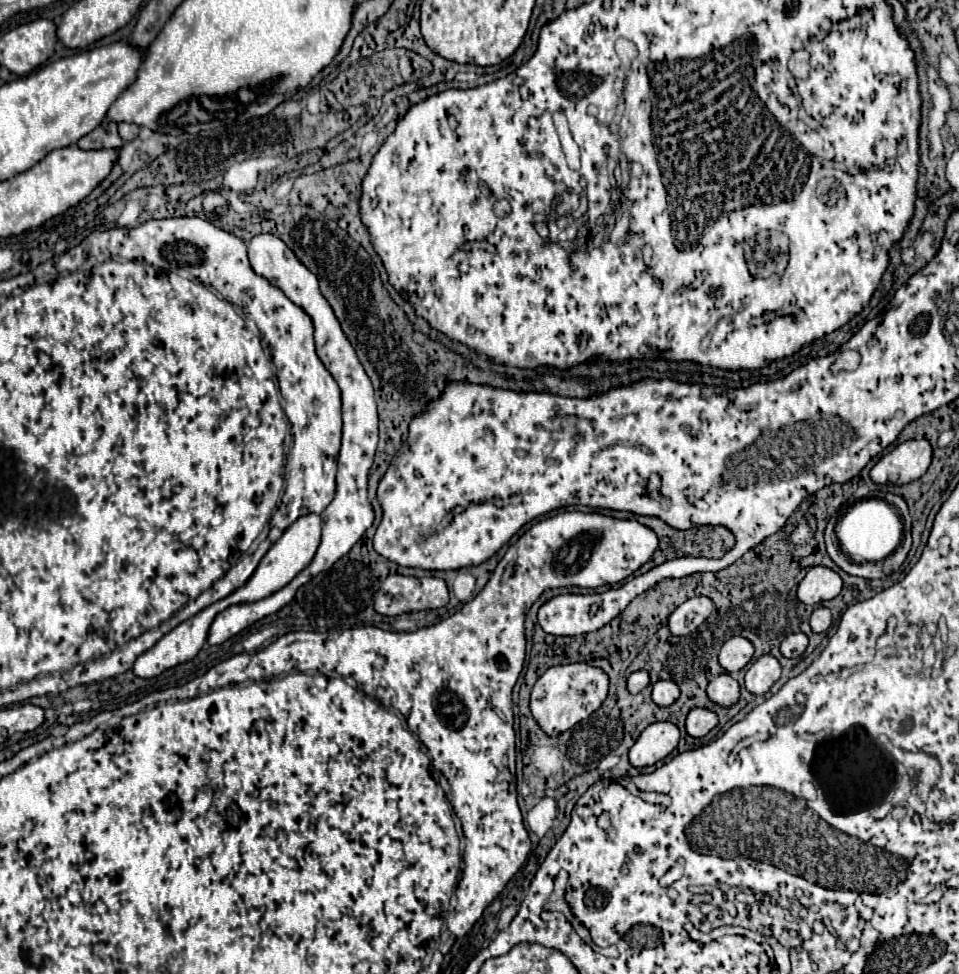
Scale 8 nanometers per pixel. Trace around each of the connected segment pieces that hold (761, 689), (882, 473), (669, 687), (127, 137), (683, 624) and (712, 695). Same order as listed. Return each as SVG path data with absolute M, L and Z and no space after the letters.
M764 654L748 666L746 688L752 694L766 694L770 690L770 686L780 678L780 674L782 674L782 668L780 668L778 660L770 654Z
M912 438L884 454L870 476L876 484L908 484L918 480L932 462L932 444L926 438Z
M658 680L652 686L652 700L658 706L670 706L678 696L680 696L680 690L678 690L676 682L672 682L672 680Z
M118 122L118 132L120 132L120 138L124 140L124 142L130 142L130 140L134 140L136 136L138 136L138 126L136 124L128 124L128 122Z
M694 596L680 604L668 618L668 626L672 634L686 636L694 632L714 610L714 604L708 596Z
M720 674L708 682L708 698L720 706L732 706L740 698L738 682L730 674Z

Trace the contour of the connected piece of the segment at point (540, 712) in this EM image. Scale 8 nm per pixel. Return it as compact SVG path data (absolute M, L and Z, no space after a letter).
M574 662L574 664L562 664L548 668L538 682L532 688L530 694L530 710L540 724L540 728L554 736L562 730L572 728L582 718L588 718L598 706L604 702L608 694L608 676L602 668L590 666L586 662Z

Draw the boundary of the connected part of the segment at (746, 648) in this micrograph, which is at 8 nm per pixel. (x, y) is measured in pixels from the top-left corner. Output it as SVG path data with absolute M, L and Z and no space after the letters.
M734 636L734 638L726 640L720 650L720 666L726 672L742 670L752 660L752 654L754 654L752 642L742 636Z

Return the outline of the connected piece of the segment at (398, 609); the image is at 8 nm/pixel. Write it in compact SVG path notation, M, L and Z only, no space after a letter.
M390 574L374 596L374 610L384 616L398 616L398 614L416 612L416 610L434 610L434 608L442 608L446 604L448 604L446 582L442 578L434 578L434 576L424 576L422 580L418 580L414 576Z

